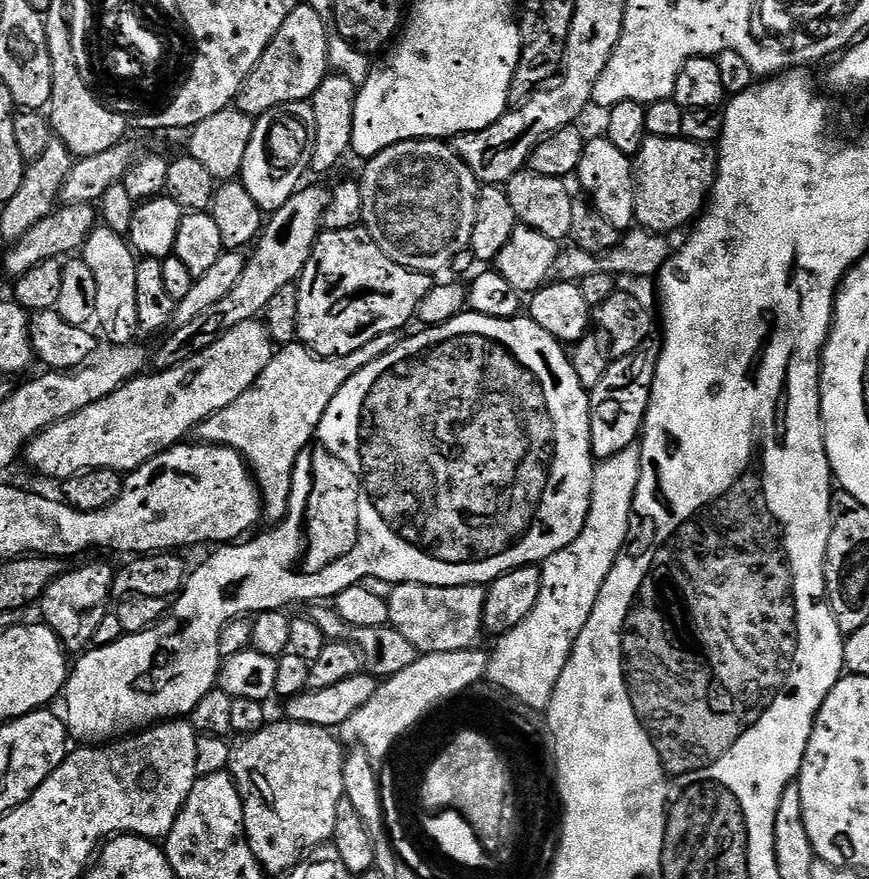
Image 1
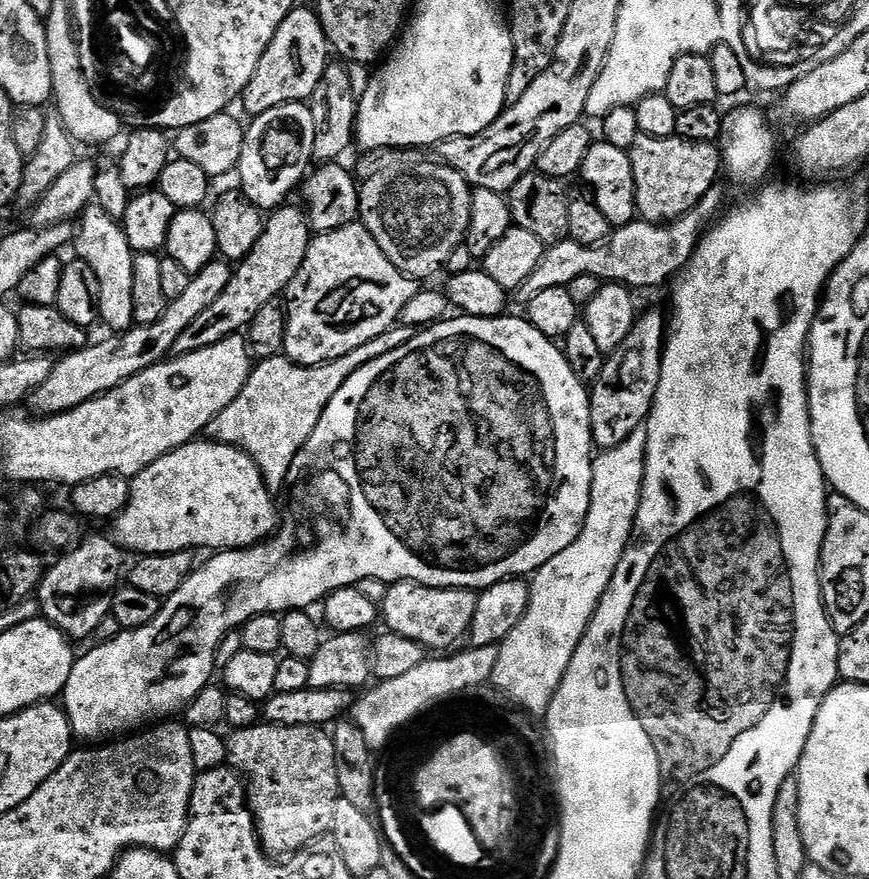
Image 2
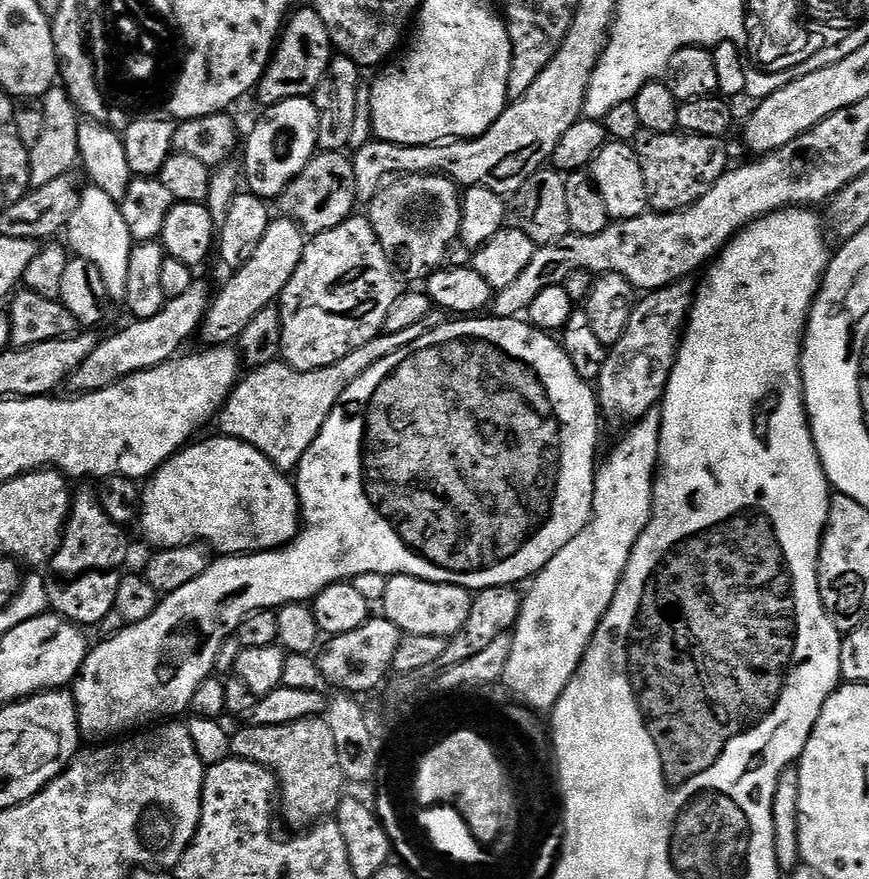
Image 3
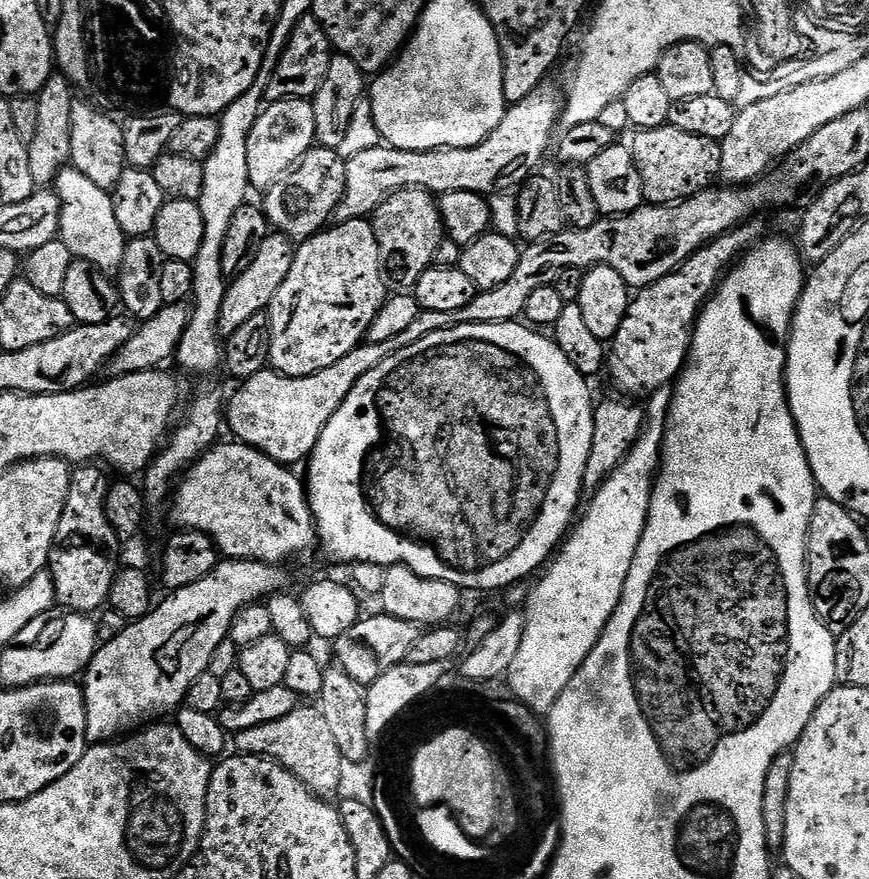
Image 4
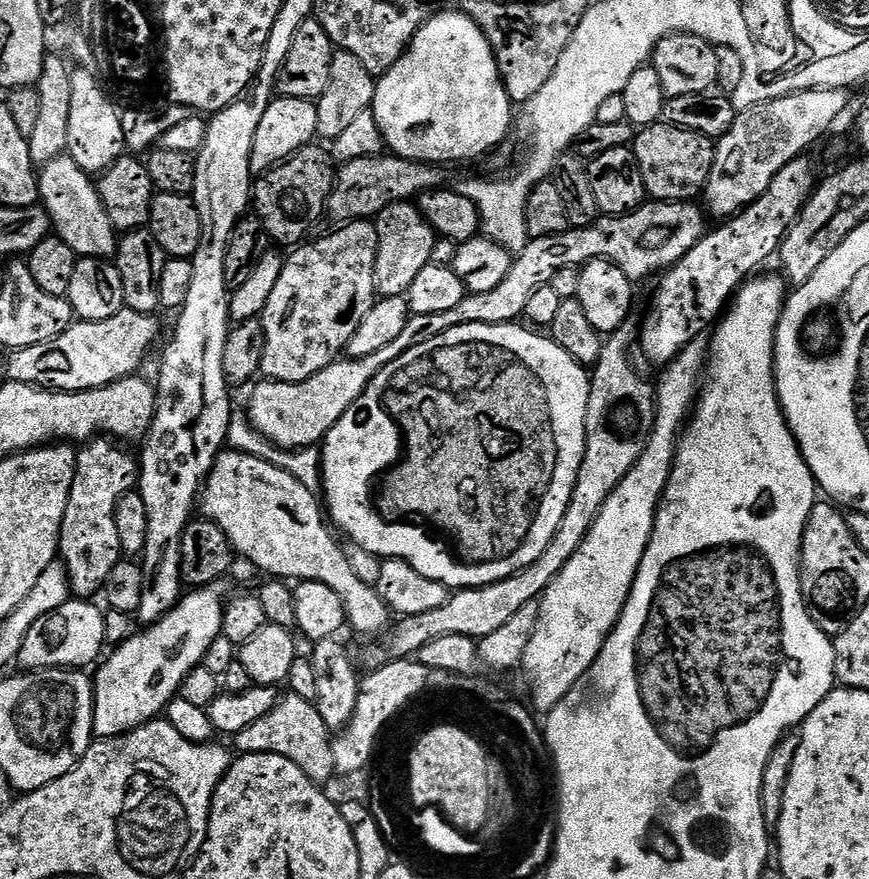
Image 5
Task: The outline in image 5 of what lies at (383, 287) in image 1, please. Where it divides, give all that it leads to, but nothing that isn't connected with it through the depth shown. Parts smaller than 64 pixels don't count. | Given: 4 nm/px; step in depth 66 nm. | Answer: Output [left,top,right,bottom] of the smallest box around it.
[260,220,378,384]

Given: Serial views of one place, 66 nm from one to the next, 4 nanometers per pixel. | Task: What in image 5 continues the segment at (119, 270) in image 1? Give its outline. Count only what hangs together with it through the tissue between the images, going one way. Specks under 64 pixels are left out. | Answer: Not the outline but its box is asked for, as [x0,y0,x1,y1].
[39,154,118,257]

